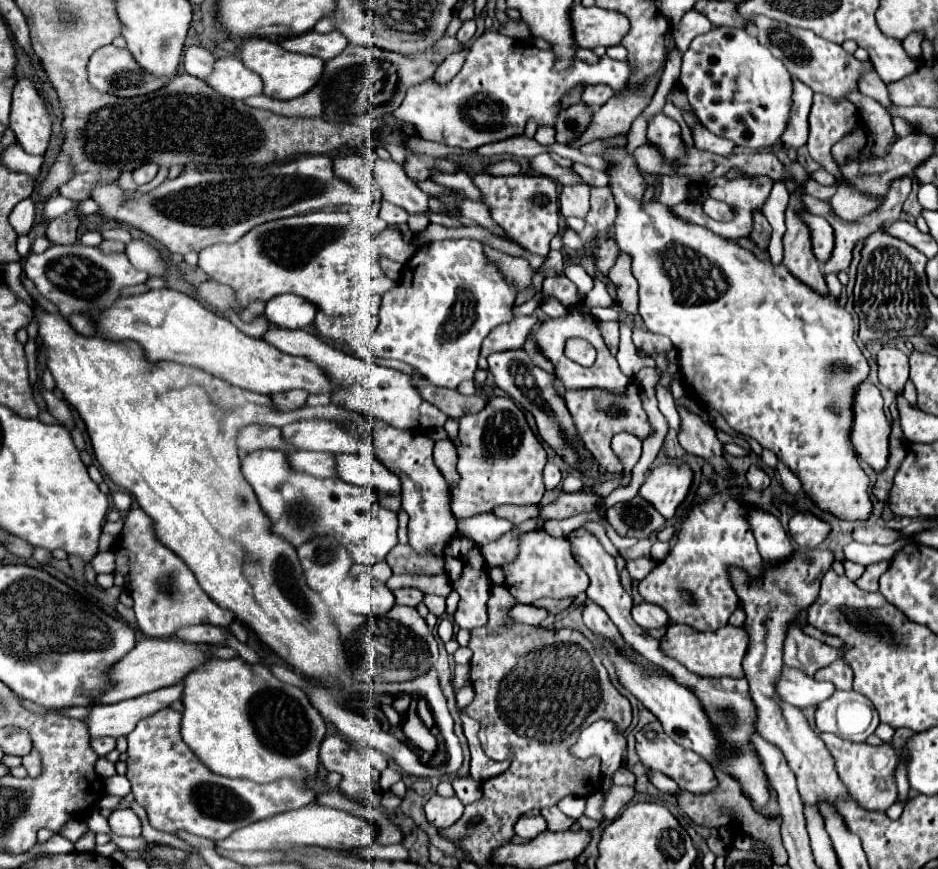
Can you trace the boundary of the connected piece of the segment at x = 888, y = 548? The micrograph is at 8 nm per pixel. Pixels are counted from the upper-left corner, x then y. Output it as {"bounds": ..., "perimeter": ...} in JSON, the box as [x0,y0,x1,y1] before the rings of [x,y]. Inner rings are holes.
{"bounds":[844,540,907,565],"perimeter":[[[899,540],[892,545],[858,545],[858,543],[850,543],[844,547],[844,555],[850,561],[856,561],[860,565],[870,565],[870,563],[878,563],[884,559],[892,559],[896,552],[901,550],[907,541]]]}

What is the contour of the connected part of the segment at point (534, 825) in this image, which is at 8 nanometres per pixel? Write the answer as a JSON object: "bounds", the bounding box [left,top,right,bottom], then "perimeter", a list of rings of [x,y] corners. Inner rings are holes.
{"bounds":[514,813,546,841],"perimeter":[[[526,813],[524,817],[520,817],[520,821],[514,825],[514,829],[516,829],[518,837],[530,841],[536,835],[546,831],[546,821],[544,821],[544,817],[540,813]]]}

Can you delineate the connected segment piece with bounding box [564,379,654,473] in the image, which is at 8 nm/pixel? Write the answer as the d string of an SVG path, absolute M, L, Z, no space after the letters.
M630 379L626 391L628 393L624 393L620 397L608 389L572 389L572 391L564 393L566 405L572 413L572 419L576 421L576 427L580 429L580 435L584 437L584 441L588 441L588 449L592 449L592 455L596 457L598 465L604 467L608 473L620 473L624 469L620 459L616 457L616 453L610 447L610 441L616 433L626 431L626 433L636 435L642 441L654 433L654 429L648 423L648 415L642 407L640 395L630 393L630 391L640 391L638 383L634 379Z

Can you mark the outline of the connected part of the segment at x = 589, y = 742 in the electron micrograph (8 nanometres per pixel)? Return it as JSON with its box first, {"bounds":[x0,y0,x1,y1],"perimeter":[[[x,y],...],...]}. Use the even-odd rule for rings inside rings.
{"bounds":[570,721,626,793],"perimeter":[[[597,721],[586,727],[576,745],[570,749],[570,753],[578,759],[588,757],[600,757],[602,759],[602,793],[606,793],[612,787],[612,773],[620,767],[622,757],[626,751],[626,737],[622,731],[618,731],[614,721]]]}

